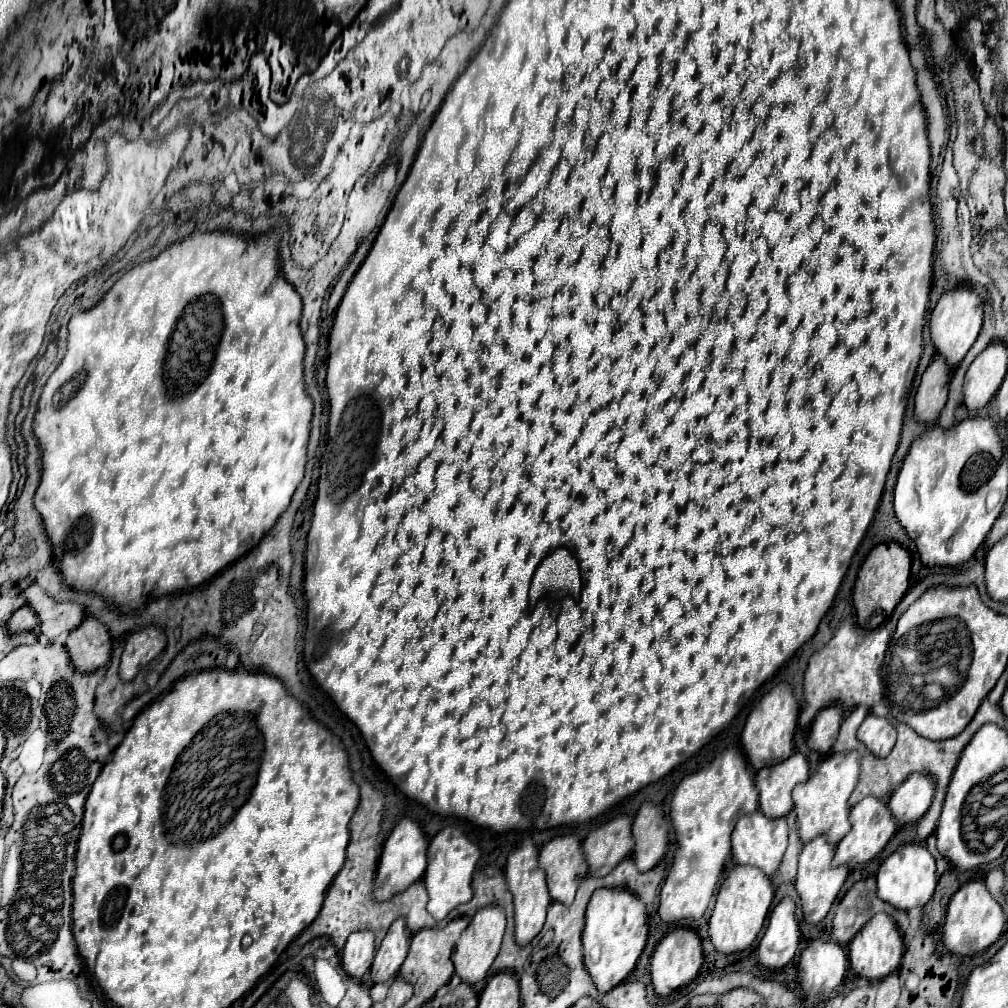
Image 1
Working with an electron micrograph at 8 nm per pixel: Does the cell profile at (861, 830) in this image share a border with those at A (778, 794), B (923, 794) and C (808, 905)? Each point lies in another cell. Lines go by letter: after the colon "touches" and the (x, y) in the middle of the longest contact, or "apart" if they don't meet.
A: apart
B: touches (892, 814)
C: touches (838, 866)

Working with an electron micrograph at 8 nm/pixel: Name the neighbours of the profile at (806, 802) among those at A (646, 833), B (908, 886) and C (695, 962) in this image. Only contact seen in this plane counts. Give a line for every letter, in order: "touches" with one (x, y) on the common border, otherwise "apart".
A: apart
B: apart
C: apart

